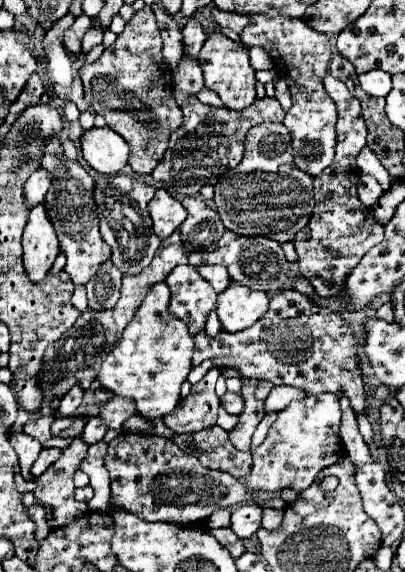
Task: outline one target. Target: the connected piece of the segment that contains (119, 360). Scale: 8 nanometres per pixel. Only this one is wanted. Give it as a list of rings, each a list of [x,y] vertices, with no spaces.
[[[165,282],[151,288],[135,318],[129,322],[123,338],[103,362],[97,380],[103,388],[117,396],[131,396],[137,412],[145,418],[163,418],[179,402],[179,390],[191,370],[193,338],[187,334],[183,322],[167,314],[169,290]]]

